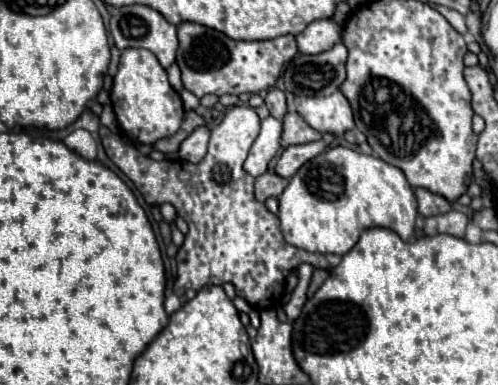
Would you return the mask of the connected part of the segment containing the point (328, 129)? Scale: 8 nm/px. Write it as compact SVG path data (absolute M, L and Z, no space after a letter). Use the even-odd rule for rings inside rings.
M340 91L328 97L296 97L296 111L320 133L342 135L354 129L350 103Z

